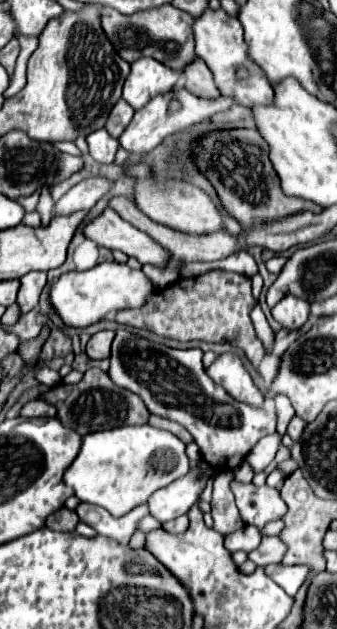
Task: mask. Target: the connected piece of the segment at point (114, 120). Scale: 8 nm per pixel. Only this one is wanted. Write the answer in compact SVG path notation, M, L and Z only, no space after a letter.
M120 100L112 108L112 112L108 116L108 122L106 122L106 130L112 134L114 140L118 140L118 136L124 132L124 128L130 124L132 116L134 116L134 108L130 104L126 104L124 100Z

